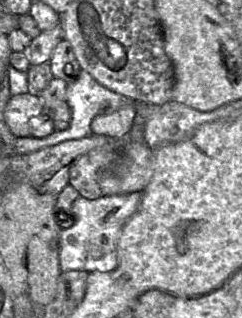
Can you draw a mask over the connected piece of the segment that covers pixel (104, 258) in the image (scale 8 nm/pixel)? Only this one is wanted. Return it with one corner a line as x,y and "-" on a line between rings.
142,192
103,196
89,200
78,197
73,203
75,223
62,229
60,236
59,262
62,272
86,271
109,272
118,264
117,244
126,222
136,213
142,199

